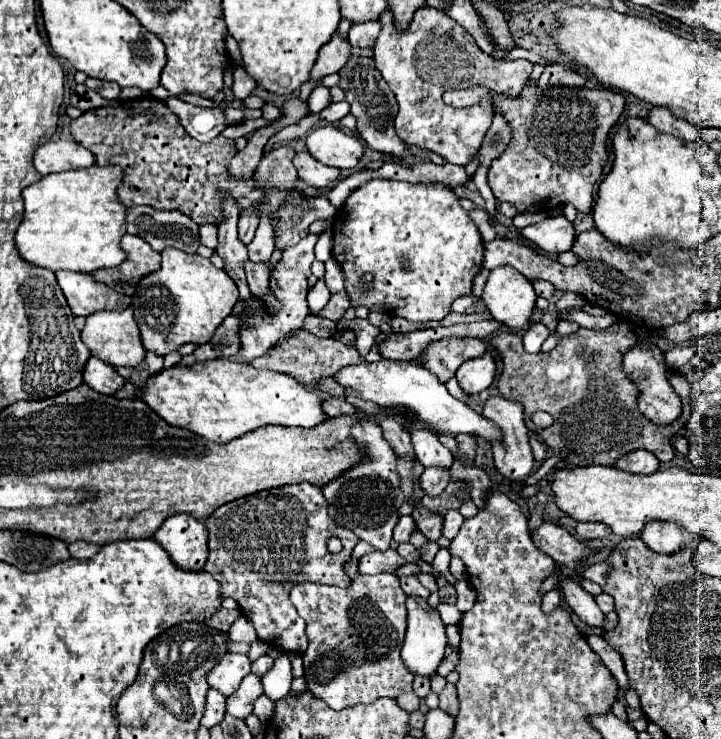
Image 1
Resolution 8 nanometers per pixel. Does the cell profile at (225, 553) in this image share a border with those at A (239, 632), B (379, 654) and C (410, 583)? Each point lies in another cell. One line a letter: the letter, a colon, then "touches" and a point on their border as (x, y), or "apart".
A: touches (252, 624)
B: touches (297, 609)
C: apart

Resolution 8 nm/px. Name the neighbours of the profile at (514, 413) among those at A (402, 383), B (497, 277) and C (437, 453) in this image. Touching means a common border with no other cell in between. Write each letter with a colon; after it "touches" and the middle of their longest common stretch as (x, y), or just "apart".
A: touches (493, 424)
B: apart
C: apart

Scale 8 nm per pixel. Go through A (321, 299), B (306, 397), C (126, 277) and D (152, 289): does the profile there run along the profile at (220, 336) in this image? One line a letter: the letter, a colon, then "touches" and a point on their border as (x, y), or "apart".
A: apart
B: touches (208, 360)
C: apart
D: touches (215, 329)

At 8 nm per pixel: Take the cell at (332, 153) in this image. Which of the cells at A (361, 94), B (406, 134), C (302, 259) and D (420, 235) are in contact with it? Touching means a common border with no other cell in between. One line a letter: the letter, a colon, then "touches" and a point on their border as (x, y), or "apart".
A: touches (360, 139)
B: apart
C: apart
D: apart

